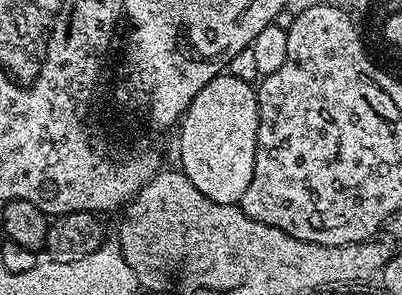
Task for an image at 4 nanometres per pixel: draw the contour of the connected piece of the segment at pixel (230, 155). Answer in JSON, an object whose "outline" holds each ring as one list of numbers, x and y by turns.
{"outline":[[229,74,212,78,212,82,208,82,208,86,204,86,204,90,196,94,196,98,192,98,177,132,178,156,182,159,180,171,189,178,192,186,196,186,200,194,212,198,212,202,237,205,242,199,244,190,248,190,248,182,252,182,252,170,256,162,258,93,255,85]]}

